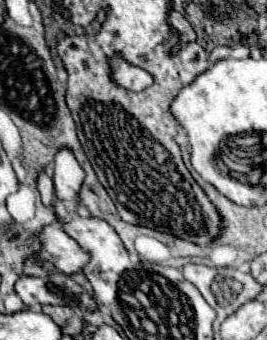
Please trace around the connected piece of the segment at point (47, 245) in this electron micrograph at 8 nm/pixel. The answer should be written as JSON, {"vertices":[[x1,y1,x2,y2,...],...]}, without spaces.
{"vertices":[[61,224,45,226,39,234,43,240,43,252,37,256,41,260,53,262,61,272,65,274,77,274,83,272,85,264,89,262,89,252,85,252,65,230]]}

